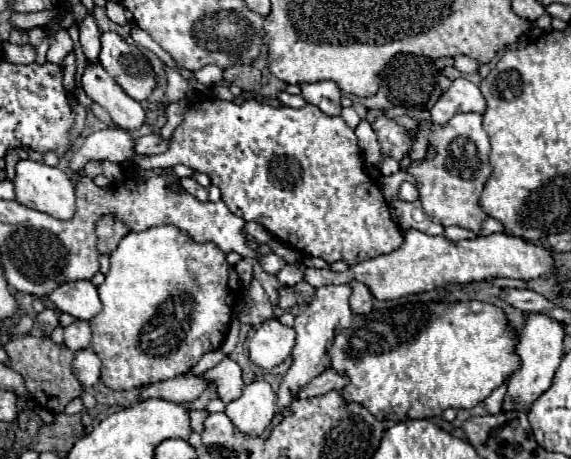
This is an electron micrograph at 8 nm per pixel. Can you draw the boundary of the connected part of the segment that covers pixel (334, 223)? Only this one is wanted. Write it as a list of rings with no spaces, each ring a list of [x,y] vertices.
[[[216,96],[188,102],[184,118],[170,138],[170,150],[158,156],[140,158],[134,164],[142,170],[184,164],[196,172],[208,174],[212,184],[220,188],[222,200],[232,214],[264,226],[280,242],[296,248],[300,254],[316,256],[326,262],[344,260],[348,264],[358,264],[388,254],[402,244],[400,228],[390,218],[380,186],[364,172],[354,130],[340,116],[326,116],[312,104],[294,110],[288,106],[274,108],[256,100],[236,104]]]

